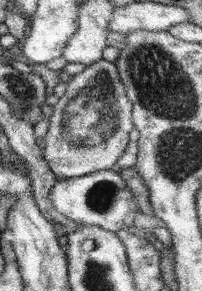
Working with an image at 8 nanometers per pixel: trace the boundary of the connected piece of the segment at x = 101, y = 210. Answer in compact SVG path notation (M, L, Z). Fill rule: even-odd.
M101 170L94 174L57 182L51 188L50 202L57 213L63 214L76 224L101 226L104 230L115 233L124 230L123 227L133 226L136 213L141 213L124 179L113 170Z

